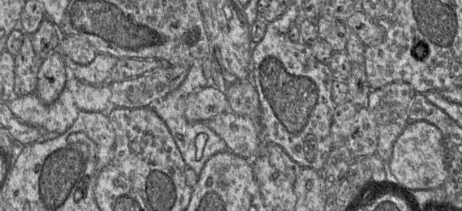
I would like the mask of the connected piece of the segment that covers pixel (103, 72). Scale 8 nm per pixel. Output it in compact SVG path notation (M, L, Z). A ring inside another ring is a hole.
M97 53L94 60L87 65L75 63L68 56L63 55L63 60L74 74L74 77L91 85L102 85L109 81L110 72L118 59L106 53Z

